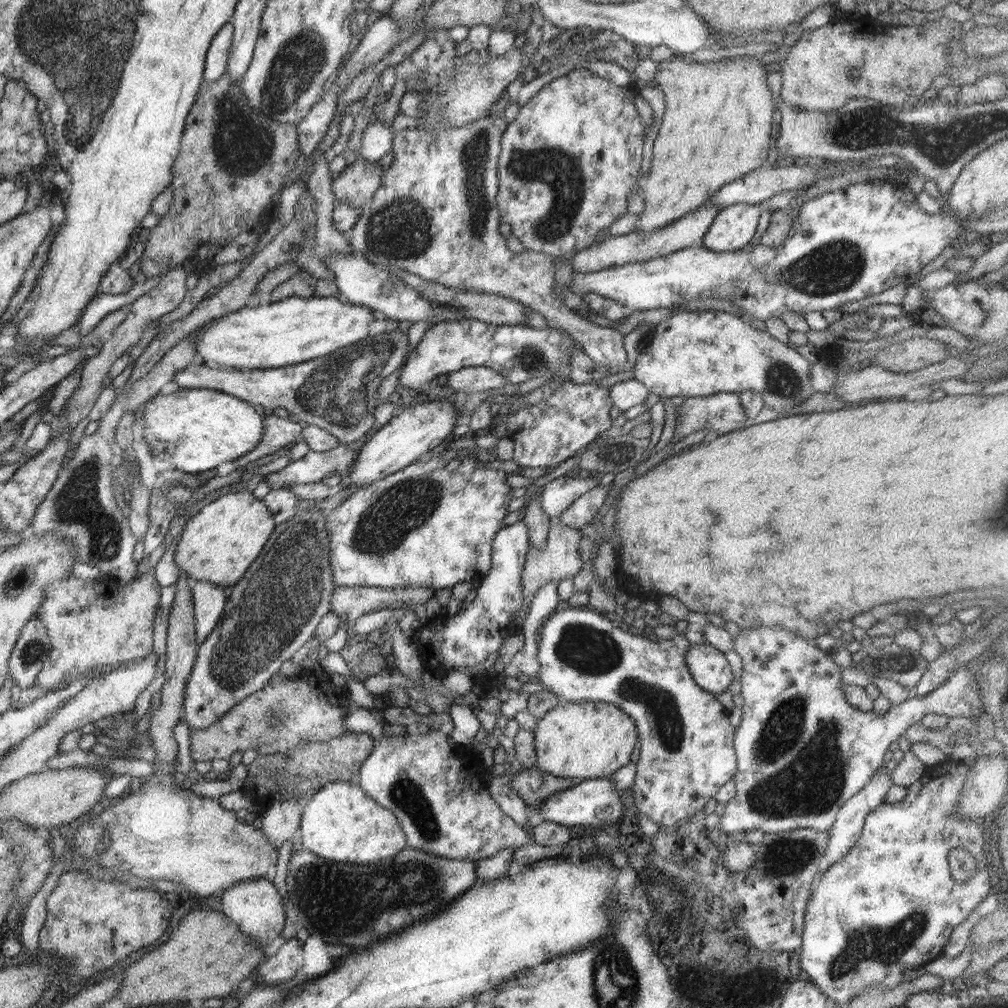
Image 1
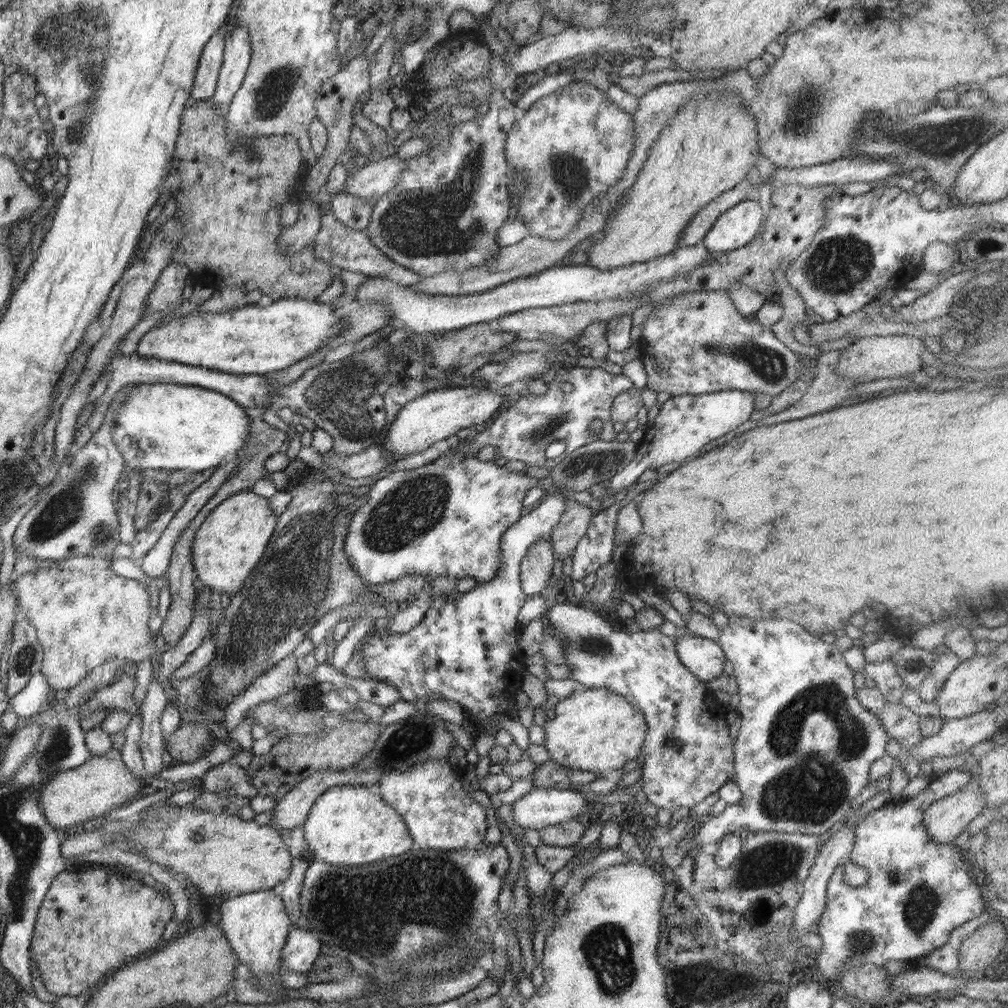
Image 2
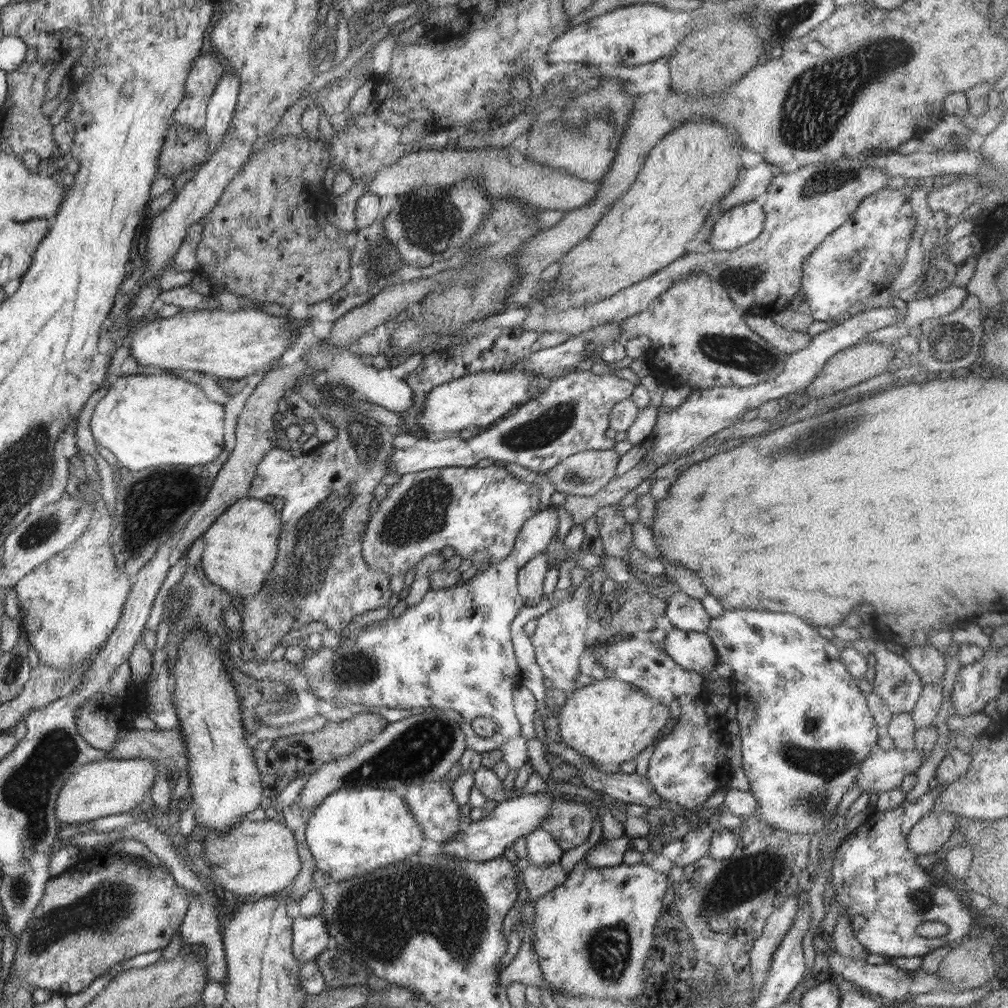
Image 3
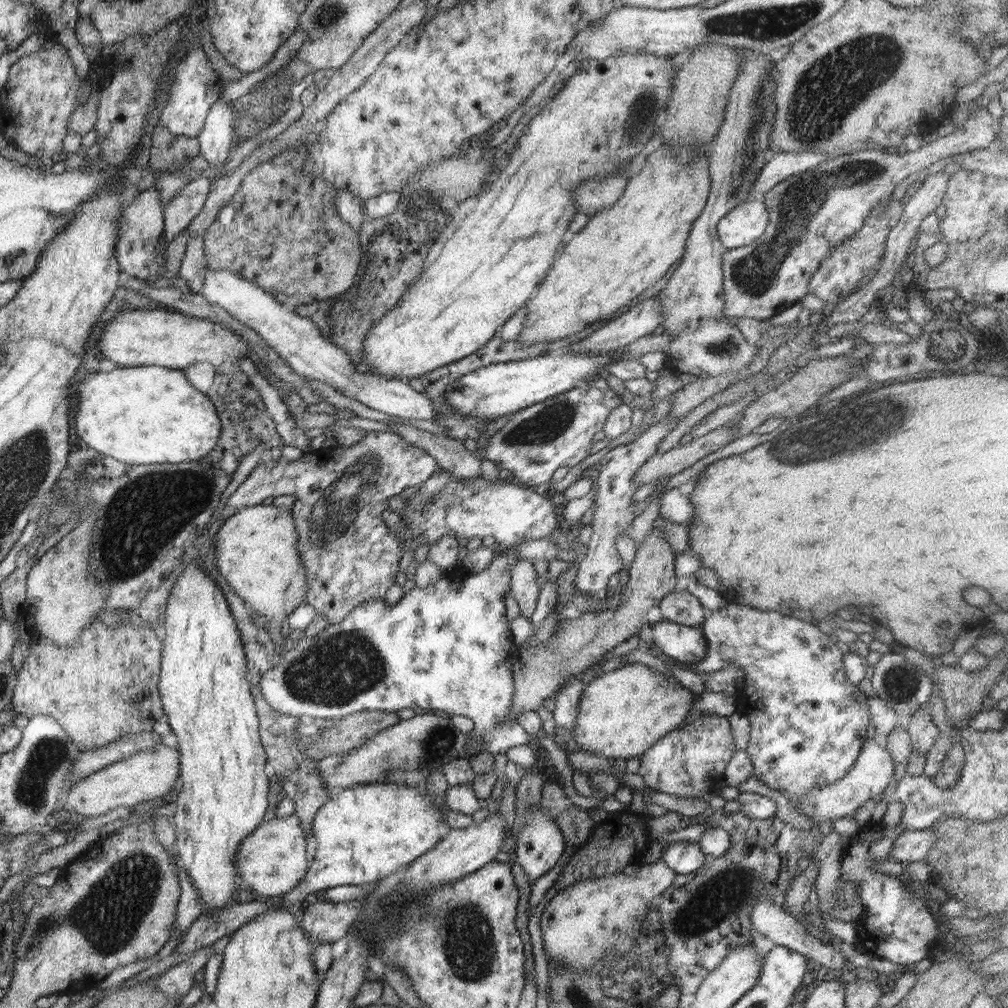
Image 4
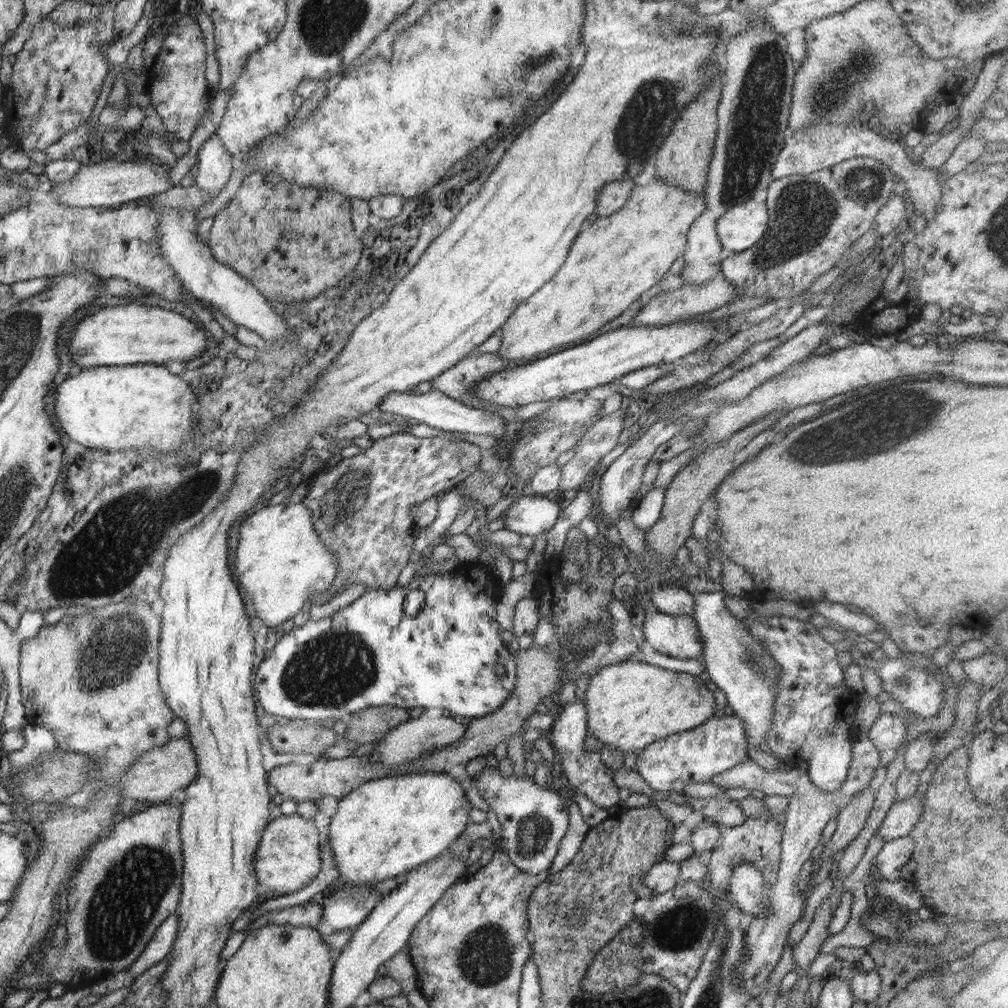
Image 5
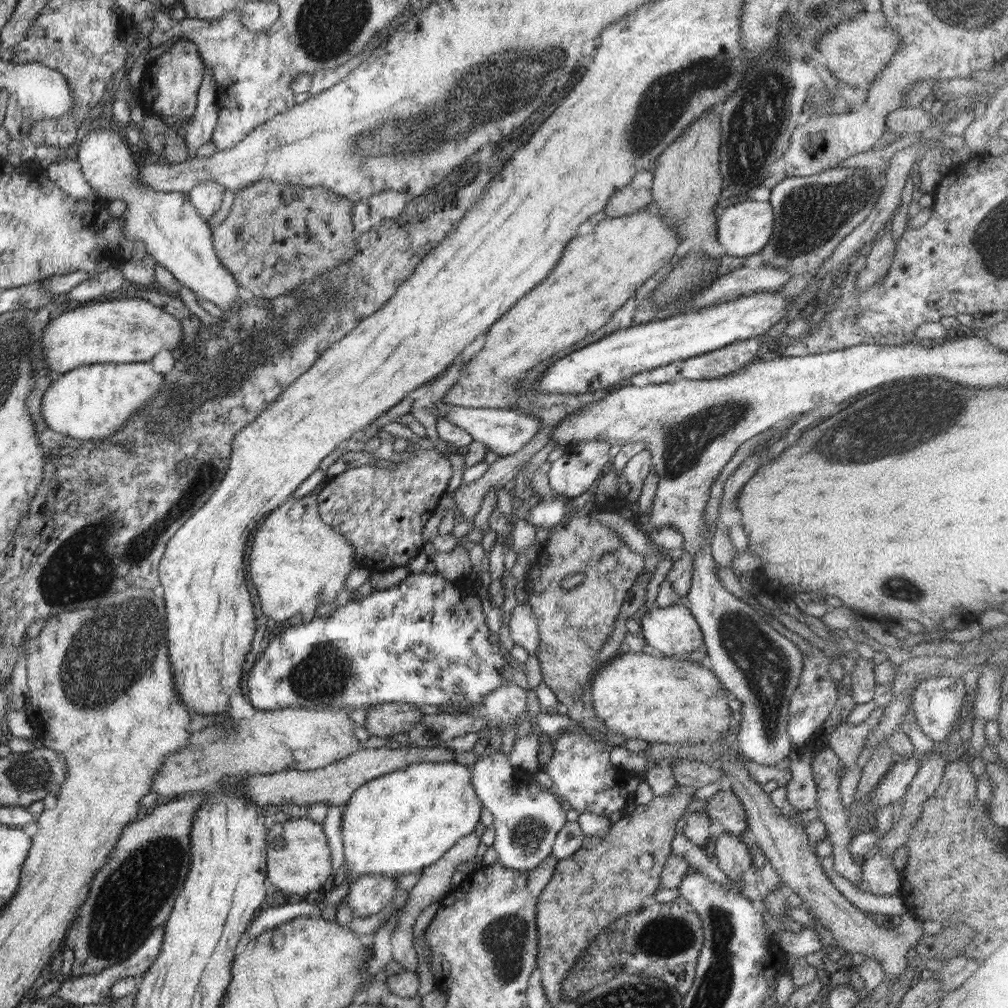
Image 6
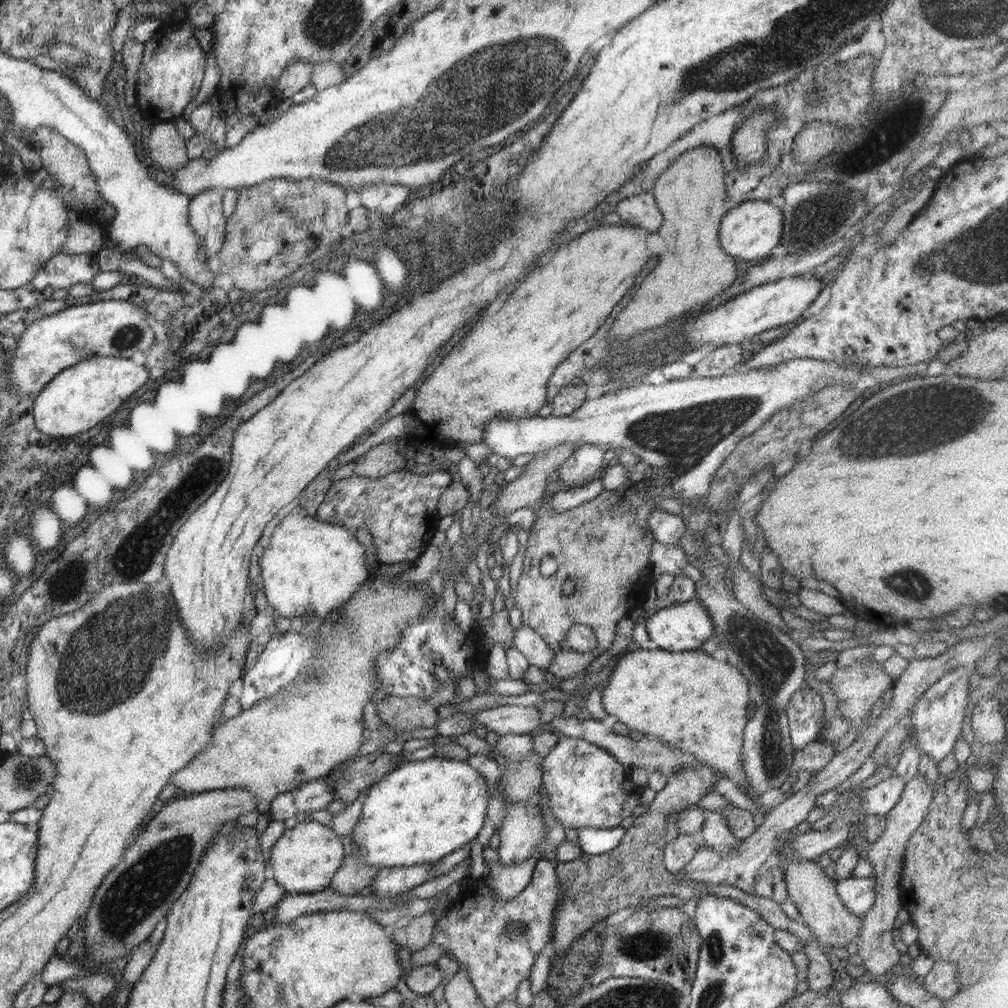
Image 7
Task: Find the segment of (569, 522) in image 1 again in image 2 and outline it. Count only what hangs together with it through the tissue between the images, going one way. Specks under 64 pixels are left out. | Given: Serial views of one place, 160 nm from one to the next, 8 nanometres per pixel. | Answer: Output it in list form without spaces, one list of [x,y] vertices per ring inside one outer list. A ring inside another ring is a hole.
[[[739,390],[671,396],[666,402],[661,403],[658,415],[648,423],[644,436],[638,442],[636,456],[605,486],[616,495],[636,482],[646,469],[655,469],[669,462],[684,461],[690,456],[697,456],[706,444],[718,440],[721,436],[742,426],[746,421],[750,421],[756,396],[756,392]]]

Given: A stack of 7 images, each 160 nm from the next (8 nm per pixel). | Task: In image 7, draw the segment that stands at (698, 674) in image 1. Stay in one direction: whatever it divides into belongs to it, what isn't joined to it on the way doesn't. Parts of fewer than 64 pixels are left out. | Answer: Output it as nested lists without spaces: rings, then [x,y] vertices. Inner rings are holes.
[[[694,598],[683,604],[660,604],[651,613],[644,613],[646,631],[650,637],[650,646],[670,652],[686,652],[700,650],[703,644],[714,636],[714,625],[706,607]]]

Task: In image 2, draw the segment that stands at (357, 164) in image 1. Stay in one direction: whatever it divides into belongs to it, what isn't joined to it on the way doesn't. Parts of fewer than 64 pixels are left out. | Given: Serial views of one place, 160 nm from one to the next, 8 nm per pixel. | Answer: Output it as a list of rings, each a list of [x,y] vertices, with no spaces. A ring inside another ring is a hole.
[[[396,155],[380,158],[376,162],[368,161],[363,168],[350,173],[344,193],[362,198],[374,207],[384,194],[398,184],[399,176],[406,164]]]

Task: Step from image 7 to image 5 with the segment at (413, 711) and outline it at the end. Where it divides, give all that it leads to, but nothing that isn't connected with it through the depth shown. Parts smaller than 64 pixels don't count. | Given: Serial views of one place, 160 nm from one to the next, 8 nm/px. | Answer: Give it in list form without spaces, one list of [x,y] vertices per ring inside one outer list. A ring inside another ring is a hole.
[[[394,706],[370,707],[351,714],[348,729],[344,737],[350,742],[363,745],[367,743],[378,743],[395,726],[406,722],[409,718],[409,711]]]

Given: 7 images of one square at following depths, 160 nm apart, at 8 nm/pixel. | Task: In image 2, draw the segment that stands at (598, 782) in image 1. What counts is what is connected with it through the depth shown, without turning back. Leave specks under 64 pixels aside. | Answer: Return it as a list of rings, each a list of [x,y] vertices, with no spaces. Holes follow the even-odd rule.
[[[533,787],[522,799],[512,804],[514,822],[524,828],[540,830],[562,824],[571,818],[589,821],[589,807],[584,797],[576,790],[557,787]]]

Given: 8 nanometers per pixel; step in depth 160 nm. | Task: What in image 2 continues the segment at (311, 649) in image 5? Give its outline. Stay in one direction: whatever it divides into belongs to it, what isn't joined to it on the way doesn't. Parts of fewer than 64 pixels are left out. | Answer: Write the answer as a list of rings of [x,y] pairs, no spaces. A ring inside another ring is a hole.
[[[552,493],[546,494],[535,506],[520,517],[518,522],[510,526],[509,530],[501,536],[501,563],[492,580],[478,583],[466,593],[458,593],[448,602],[441,601],[433,594],[432,608],[426,612],[424,621],[416,628],[406,633],[390,633],[382,640],[381,636],[370,637],[362,644],[362,662],[366,668],[368,679],[378,680],[396,686],[404,699],[413,704],[420,698],[427,700],[432,694],[440,694],[447,700],[458,702],[473,724],[472,734],[479,736],[496,736],[499,722],[502,717],[515,715],[509,710],[510,702],[516,700],[517,691],[521,690],[522,674],[525,669],[525,654],[517,644],[521,627],[518,616],[524,605],[525,593],[523,592],[520,573],[521,562],[526,556],[528,548],[535,540],[545,538],[549,540],[551,528],[560,522],[564,514],[567,500]]]

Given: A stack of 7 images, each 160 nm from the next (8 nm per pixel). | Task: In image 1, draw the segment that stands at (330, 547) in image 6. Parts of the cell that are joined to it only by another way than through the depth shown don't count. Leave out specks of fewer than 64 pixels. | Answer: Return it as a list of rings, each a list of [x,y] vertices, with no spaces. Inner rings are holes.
[[[249,490],[220,495],[183,526],[177,538],[175,563],[193,582],[211,582],[223,589],[234,586],[258,558],[275,525],[268,507]]]

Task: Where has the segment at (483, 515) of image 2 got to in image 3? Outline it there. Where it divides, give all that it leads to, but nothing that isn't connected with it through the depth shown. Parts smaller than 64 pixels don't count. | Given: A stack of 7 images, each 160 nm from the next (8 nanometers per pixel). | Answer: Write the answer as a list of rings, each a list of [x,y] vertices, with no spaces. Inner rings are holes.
[[[493,463],[481,468],[446,467],[403,474],[400,482],[391,486],[378,510],[365,524],[362,535],[362,556],[372,570],[385,572],[390,577],[406,574],[416,564],[433,552],[446,551],[461,558],[482,564],[486,558],[491,563],[504,560],[512,551],[515,538],[524,523],[538,511],[540,489],[537,484],[514,476],[503,464]]]

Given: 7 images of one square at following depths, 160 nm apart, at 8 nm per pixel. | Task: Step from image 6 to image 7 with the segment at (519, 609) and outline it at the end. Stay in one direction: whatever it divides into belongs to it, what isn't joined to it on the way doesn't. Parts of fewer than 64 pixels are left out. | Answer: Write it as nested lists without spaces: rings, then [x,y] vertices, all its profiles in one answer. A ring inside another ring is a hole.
[[[523,624],[513,635],[511,645],[528,660],[529,666],[546,669],[554,660],[554,651],[530,626]]]

